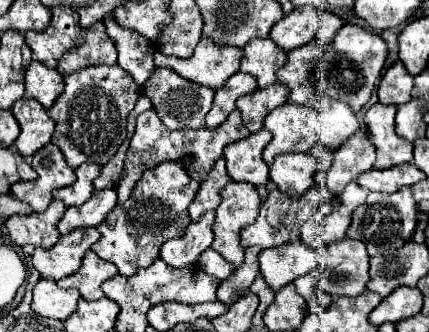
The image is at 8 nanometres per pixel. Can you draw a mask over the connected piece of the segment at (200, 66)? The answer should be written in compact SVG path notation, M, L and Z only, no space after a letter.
M201 38L191 58L181 60L161 52L155 52L153 58L155 66L171 68L191 82L219 90L235 72L239 72L241 54L243 52L239 48L217 48L211 40Z

